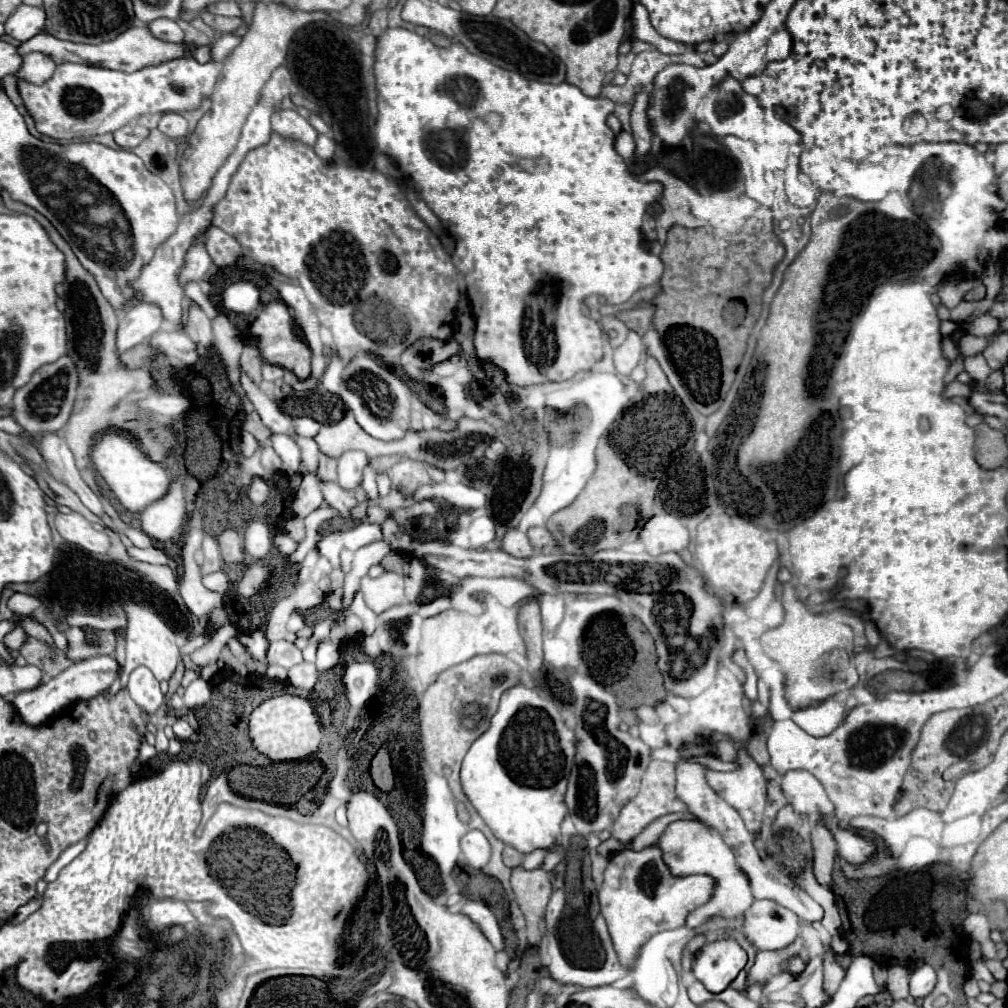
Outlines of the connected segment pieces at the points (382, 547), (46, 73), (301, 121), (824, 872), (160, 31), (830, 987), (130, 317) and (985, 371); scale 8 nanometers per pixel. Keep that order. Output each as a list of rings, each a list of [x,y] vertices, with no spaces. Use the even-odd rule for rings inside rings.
[[[372,541],[370,545],[366,547],[360,547],[356,553],[354,553],[354,565],[352,565],[352,571],[350,571],[350,581],[352,583],[358,583],[360,577],[366,575],[368,567],[376,565],[382,561],[382,557],[388,553],[388,545],[384,541]]]
[[[36,51],[24,57],[24,63],[16,75],[30,83],[44,83],[46,79],[50,79],[50,75],[54,75],[54,69],[56,69],[54,59],[50,59],[50,55],[46,53]]]
[[[284,109],[284,111],[274,113],[274,131],[284,137],[298,139],[306,145],[314,145],[318,137],[316,129],[294,109]]]
[[[816,819],[812,829],[812,847],[814,847],[814,877],[820,885],[830,887],[832,885],[832,869],[834,859],[838,855],[838,845],[832,835],[832,831],[822,823],[822,819]]]
[[[156,19],[154,23],[148,25],[154,37],[176,37],[176,41],[184,41],[184,33],[178,27],[176,21],[172,19]]]
[[[826,945],[826,951],[824,951],[824,983],[826,983],[826,991],[830,991],[830,995],[834,995],[844,977],[846,977],[846,969],[842,969],[836,963],[836,953]]]
[[[140,303],[130,307],[120,317],[118,327],[118,351],[124,353],[138,343],[150,339],[156,331],[160,331],[164,323],[162,311],[154,303]]]
[[[982,355],[966,357],[964,363],[966,363],[966,373],[968,373],[970,377],[976,377],[978,381],[980,381],[982,377],[988,377],[988,375],[992,373],[992,369],[986,365],[986,359],[984,359]]]

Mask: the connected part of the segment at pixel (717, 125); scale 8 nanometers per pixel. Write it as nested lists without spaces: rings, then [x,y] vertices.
[[[728,77],[710,91],[710,95],[704,99],[704,103],[698,109],[698,119],[706,121],[716,137],[736,135],[752,143],[766,143],[766,123],[768,121],[764,117],[764,107],[758,103],[756,97],[744,93],[744,89],[740,87],[736,79]]]

